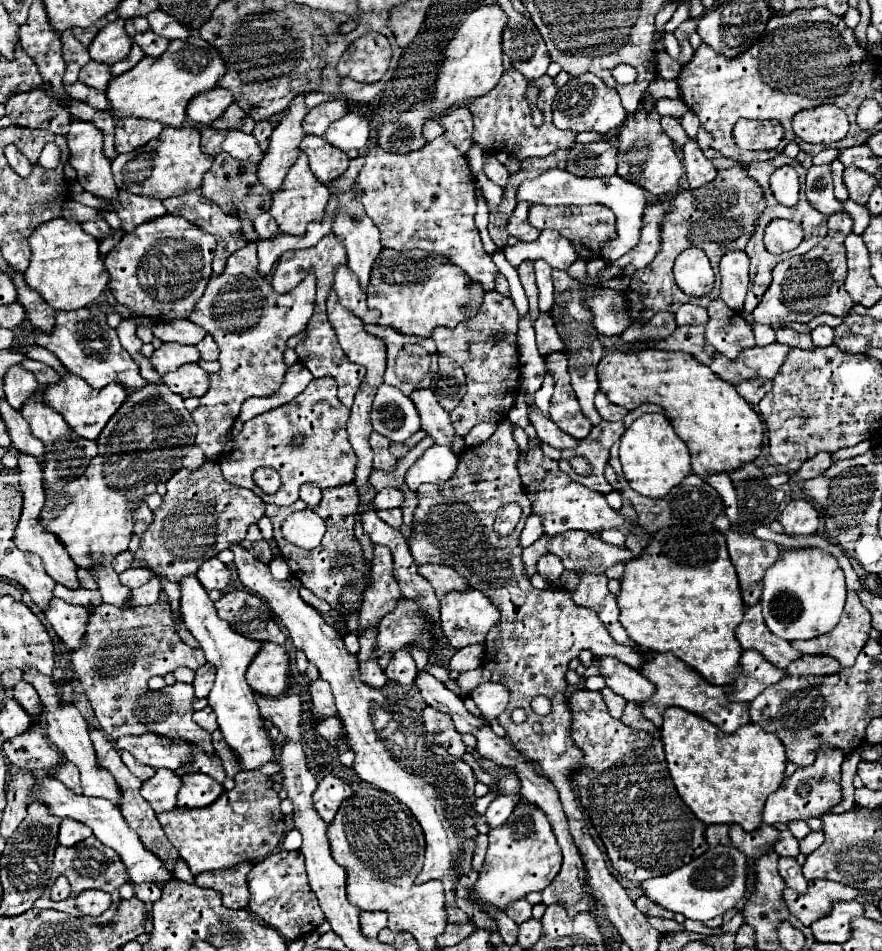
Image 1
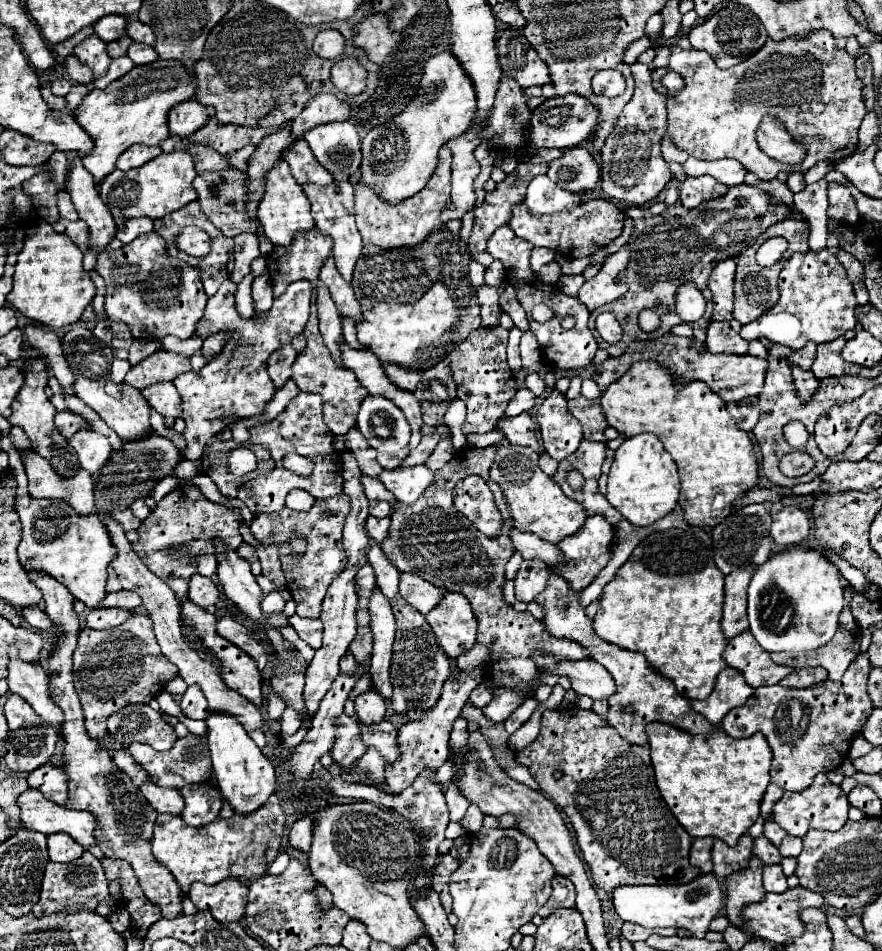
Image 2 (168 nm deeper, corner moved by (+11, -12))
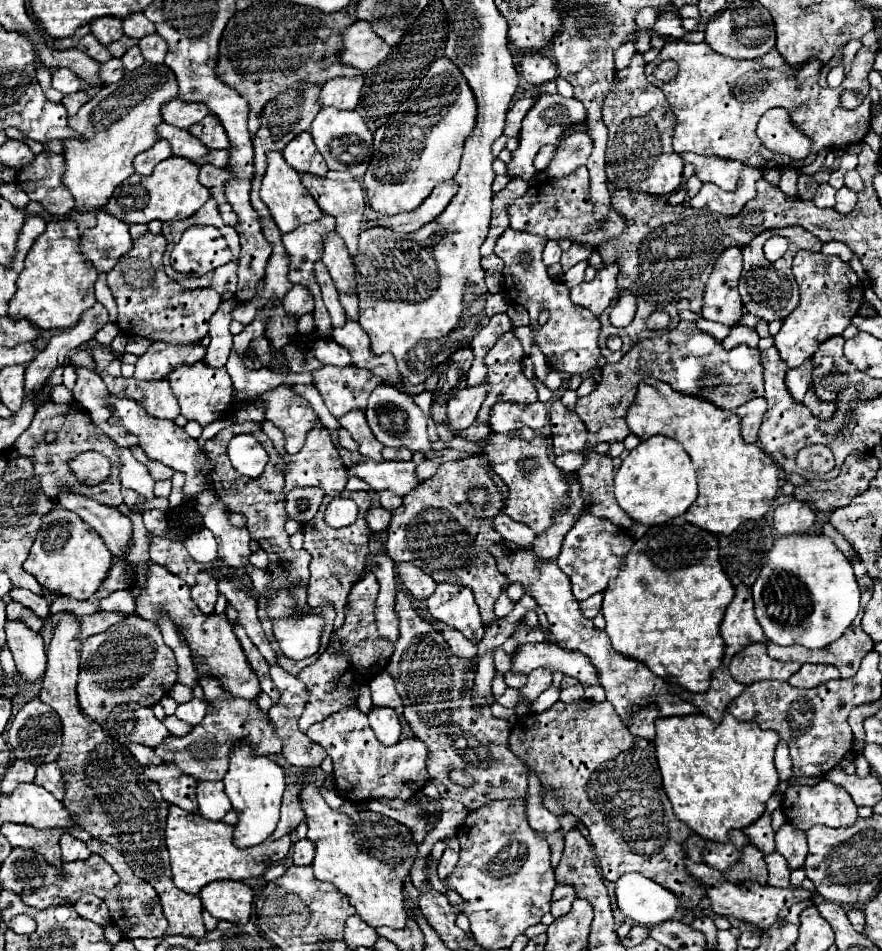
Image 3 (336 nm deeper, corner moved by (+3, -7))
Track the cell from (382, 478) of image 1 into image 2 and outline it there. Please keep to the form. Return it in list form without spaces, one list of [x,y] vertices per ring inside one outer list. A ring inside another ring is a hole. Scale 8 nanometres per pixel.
[[[439,435],[423,437],[421,443],[409,453],[409,457],[405,457],[405,461],[401,463],[401,467],[413,467],[413,465],[419,465],[419,463],[423,463],[425,459],[429,459],[429,455],[433,453],[437,441],[439,441]]]

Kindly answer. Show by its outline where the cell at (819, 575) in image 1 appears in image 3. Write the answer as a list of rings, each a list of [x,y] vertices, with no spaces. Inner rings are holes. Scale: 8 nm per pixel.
[[[789,534],[773,542],[767,562],[751,588],[755,618],[769,642],[825,648],[849,628],[859,612],[859,586],[853,566],[823,534]]]

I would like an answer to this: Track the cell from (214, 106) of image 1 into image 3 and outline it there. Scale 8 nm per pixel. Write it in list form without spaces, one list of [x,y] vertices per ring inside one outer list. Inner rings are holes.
[[[179,98],[169,100],[161,106],[163,120],[177,126],[177,128],[189,128],[189,126],[197,124],[199,120],[203,120],[207,114],[209,114],[209,110],[205,104],[195,104],[195,102],[189,104]]]

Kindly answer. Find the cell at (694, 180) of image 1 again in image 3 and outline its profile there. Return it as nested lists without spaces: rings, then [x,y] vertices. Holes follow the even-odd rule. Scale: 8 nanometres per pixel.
[[[745,166],[743,174],[741,174],[739,188],[735,192],[725,192],[715,184],[703,184],[699,194],[695,198],[691,198],[689,206],[693,206],[693,208],[709,208],[709,210],[719,212],[723,216],[739,216],[741,208],[749,200],[753,200],[753,196],[757,196],[755,182],[759,178],[761,178],[759,168]]]

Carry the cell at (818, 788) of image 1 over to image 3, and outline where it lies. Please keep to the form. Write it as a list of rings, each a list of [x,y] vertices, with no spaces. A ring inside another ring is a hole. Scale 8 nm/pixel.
[[[821,780],[815,786],[789,786],[783,794],[781,810],[787,816],[787,822],[799,830],[809,830],[815,824],[849,826],[857,820],[857,806],[855,806],[853,798],[847,794],[845,788],[841,788],[829,780]]]

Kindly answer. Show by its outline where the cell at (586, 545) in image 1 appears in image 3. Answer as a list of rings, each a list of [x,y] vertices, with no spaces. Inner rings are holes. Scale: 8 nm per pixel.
[[[497,514],[493,518],[493,528],[501,534],[501,538],[511,544],[511,546],[519,546],[519,548],[527,548],[531,546],[531,542],[535,540],[535,532],[525,526],[519,524],[515,520],[511,520],[507,514]]]

